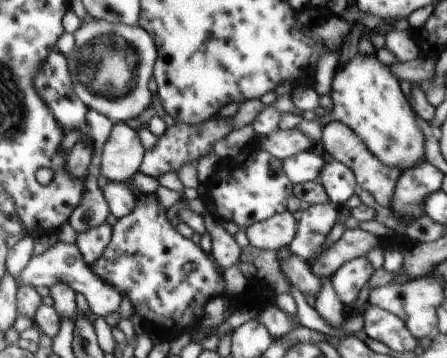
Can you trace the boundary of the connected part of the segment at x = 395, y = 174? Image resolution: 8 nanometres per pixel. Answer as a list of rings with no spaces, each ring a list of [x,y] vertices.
[[[336,120],[329,121],[329,123],[324,126],[320,145],[321,150],[324,150],[336,161],[347,165],[347,167],[353,171],[359,190],[367,191],[375,199],[378,207],[391,209],[395,189],[402,175],[402,171],[399,167],[384,165],[347,125],[337,122]]]

